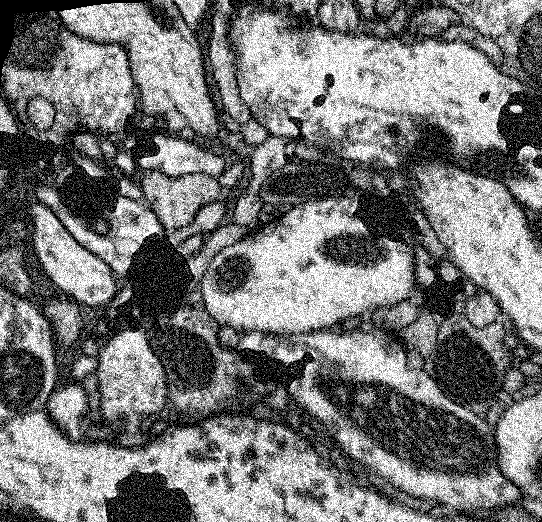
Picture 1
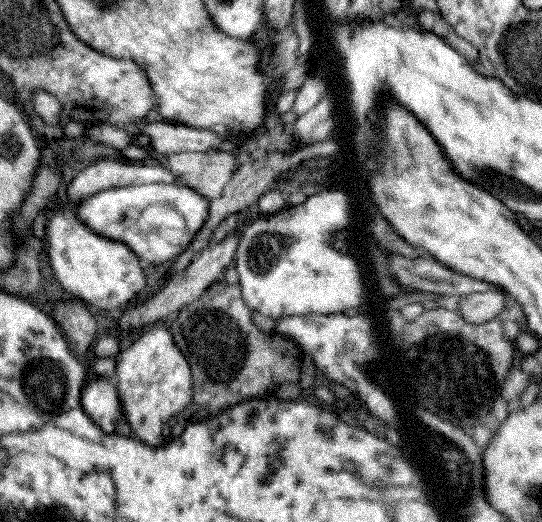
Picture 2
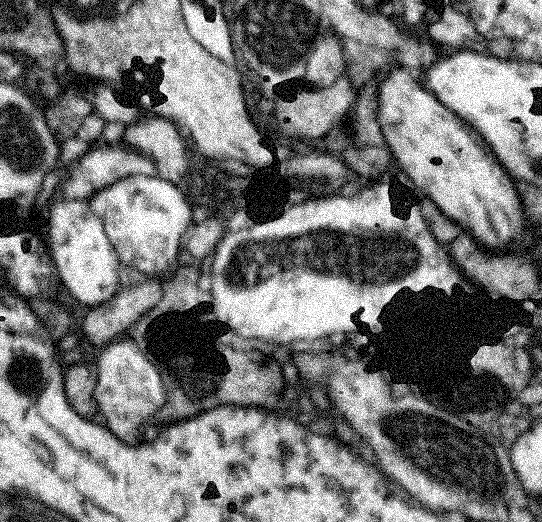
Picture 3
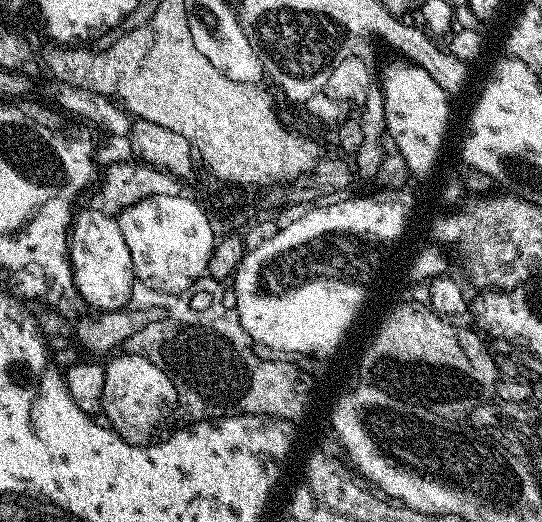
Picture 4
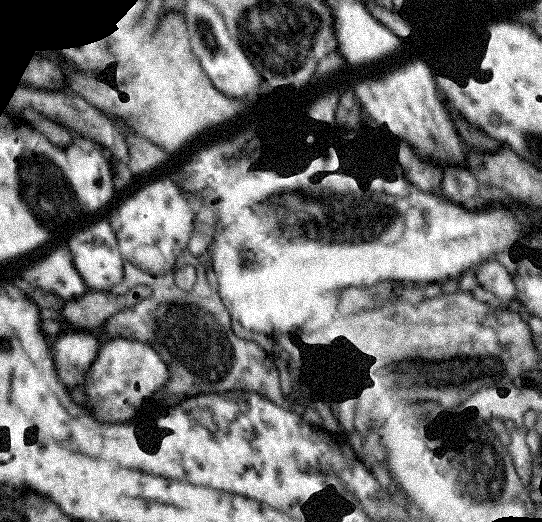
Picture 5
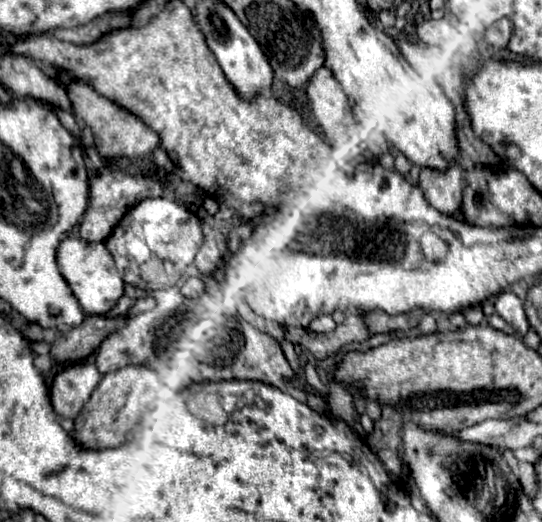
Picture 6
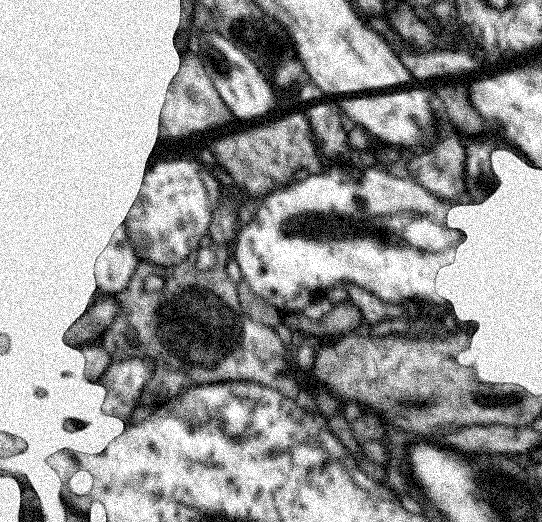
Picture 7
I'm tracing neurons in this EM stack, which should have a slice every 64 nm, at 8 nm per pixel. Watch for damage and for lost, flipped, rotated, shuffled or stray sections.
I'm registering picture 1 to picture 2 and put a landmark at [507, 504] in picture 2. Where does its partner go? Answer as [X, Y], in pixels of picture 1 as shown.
[529, 478]

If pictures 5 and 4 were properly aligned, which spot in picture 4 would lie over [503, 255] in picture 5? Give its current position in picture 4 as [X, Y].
[458, 275]

